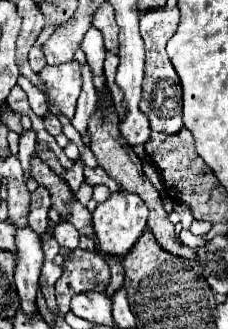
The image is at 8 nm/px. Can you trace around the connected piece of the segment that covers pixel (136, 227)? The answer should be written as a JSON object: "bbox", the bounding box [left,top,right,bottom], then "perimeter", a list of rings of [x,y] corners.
{"bbox":[92,190,148,256],"perimeter":[[[126,190],[110,192],[110,196],[104,202],[98,202],[96,210],[92,212],[92,222],[100,248],[112,256],[124,256],[134,246],[134,242],[146,228],[146,220],[148,220],[148,208],[136,194]]]}

